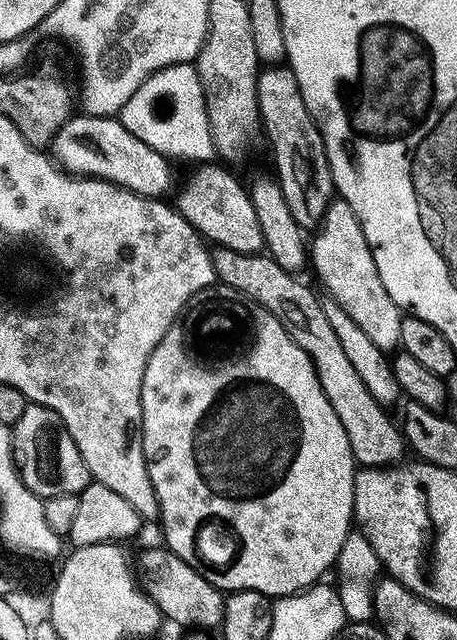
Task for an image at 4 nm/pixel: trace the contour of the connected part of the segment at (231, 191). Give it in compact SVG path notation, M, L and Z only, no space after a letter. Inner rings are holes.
M202 164L195 169L197 171L190 179L187 191L175 201L176 210L180 211L210 244L237 254L263 255L265 235L248 188L239 184L237 176L230 175L225 168L216 165Z

